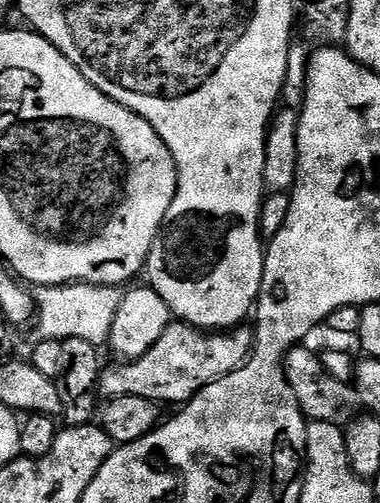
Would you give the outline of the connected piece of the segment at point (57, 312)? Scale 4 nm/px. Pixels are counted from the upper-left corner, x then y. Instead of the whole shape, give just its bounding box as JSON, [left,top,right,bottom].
[34,282,122,348]

